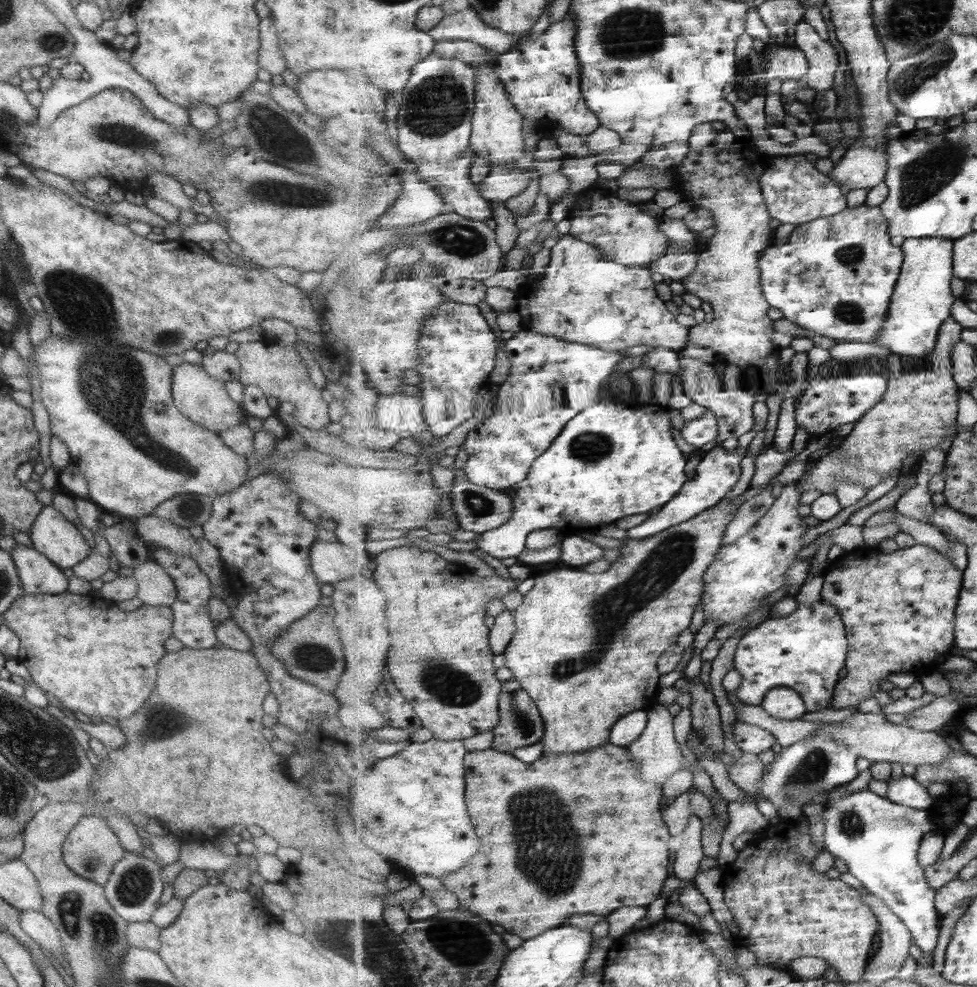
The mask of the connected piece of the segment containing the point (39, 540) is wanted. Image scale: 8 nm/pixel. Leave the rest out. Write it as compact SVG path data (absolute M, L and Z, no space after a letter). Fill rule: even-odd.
M42 505L29 528L32 547L60 569L71 568L89 554L89 544L52 505Z

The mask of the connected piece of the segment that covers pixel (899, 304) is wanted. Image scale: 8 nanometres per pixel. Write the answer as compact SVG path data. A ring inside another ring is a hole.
M947 238L905 239L901 248L905 251L904 266L892 296L889 314L883 333L875 344L886 347L897 356L915 356L921 366L929 367L929 356L935 353L940 329L952 316L957 297L951 292L954 272L954 242Z

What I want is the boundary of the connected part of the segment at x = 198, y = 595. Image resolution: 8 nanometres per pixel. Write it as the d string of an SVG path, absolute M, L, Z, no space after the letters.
M153 549L149 553L151 560L163 567L163 570L171 577L176 588L176 599L169 606L172 612L172 635L187 648L211 648L218 640L206 609L209 598L214 596L207 576L197 567L193 557L177 555L169 549Z

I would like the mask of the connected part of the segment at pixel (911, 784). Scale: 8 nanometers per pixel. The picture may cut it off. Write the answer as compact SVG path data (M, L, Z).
M904 774L899 778L887 780L885 797L897 804L907 805L917 810L931 809L934 804L934 798L929 791L923 788L921 783L916 782L915 777Z

